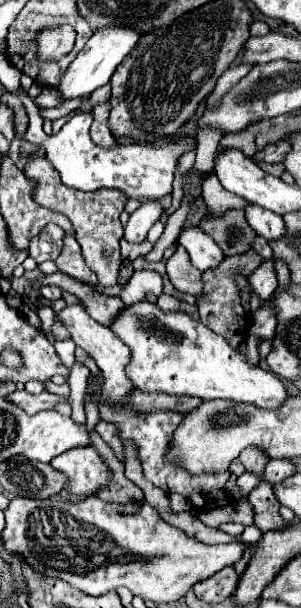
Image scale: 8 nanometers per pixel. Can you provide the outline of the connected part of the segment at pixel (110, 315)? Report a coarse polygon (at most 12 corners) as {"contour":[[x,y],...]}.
{"contour":[[62,271],[42,277],[34,287],[58,285],[76,295],[88,313],[110,325],[124,303],[96,291]]}

